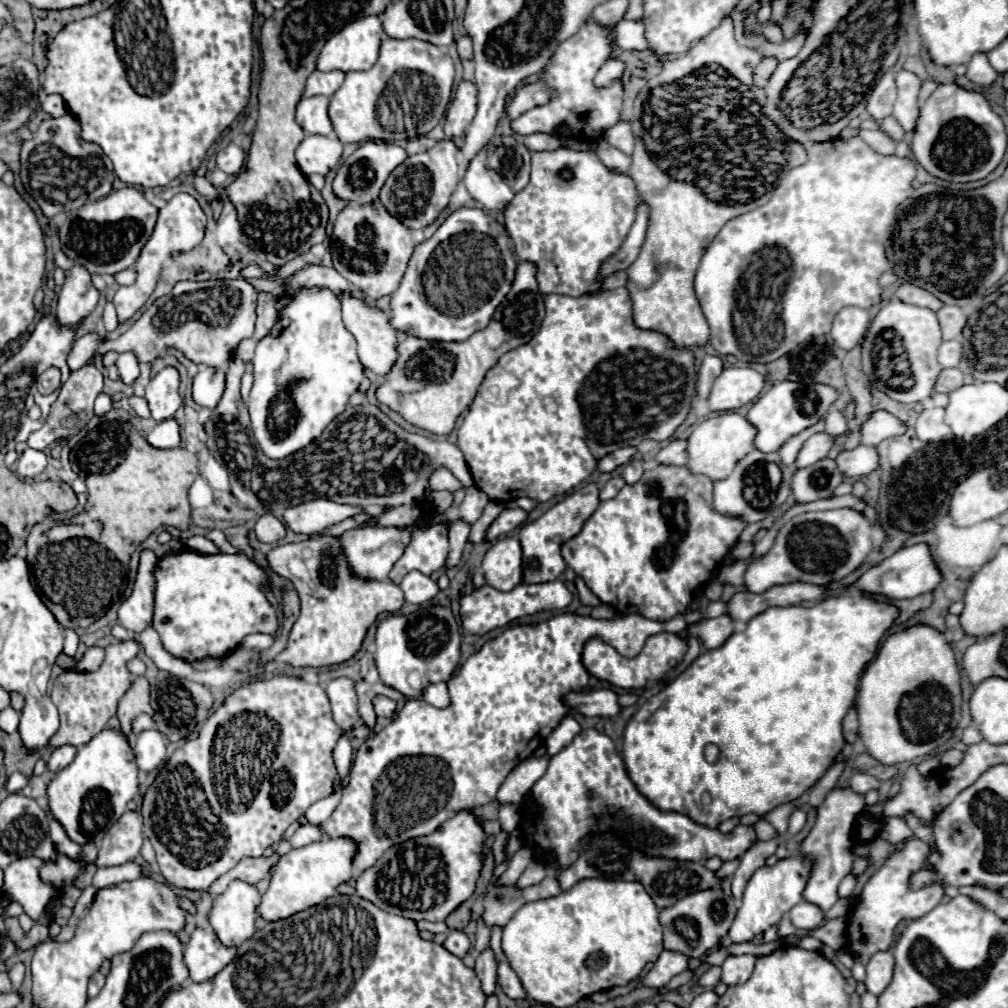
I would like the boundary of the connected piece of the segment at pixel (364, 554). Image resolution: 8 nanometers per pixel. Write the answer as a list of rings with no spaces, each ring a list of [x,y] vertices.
[[[360,526],[360,528],[346,530],[340,536],[340,540],[342,540],[342,550],[344,550],[344,556],[346,556],[346,562],[348,562],[348,568],[352,570],[352,574],[362,580],[380,580],[382,582],[382,580],[386,580],[394,562],[404,552],[404,546],[408,544],[408,534],[394,526],[388,526],[388,528]]]

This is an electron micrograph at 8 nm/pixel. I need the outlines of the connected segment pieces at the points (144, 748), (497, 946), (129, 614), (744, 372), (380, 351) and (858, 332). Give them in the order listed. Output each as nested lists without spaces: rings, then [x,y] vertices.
[[[146,730],[136,738],[134,744],[134,758],[140,772],[154,772],[164,764],[166,756],[166,742],[158,730]]]
[[[498,926],[491,928],[490,946],[495,953],[496,961],[501,962],[506,959],[501,948],[502,929]]]
[[[146,550],[140,554],[140,568],[138,568],[134,592],[118,610],[120,624],[126,630],[136,632],[136,634],[140,634],[144,628],[148,628],[148,614],[152,614],[152,610],[154,610],[152,594],[156,588],[156,580],[154,580],[156,562],[158,562],[158,558],[154,556],[154,552]]]
[[[728,366],[724,374],[714,382],[708,396],[708,408],[712,412],[738,410],[758,398],[764,388],[764,376],[752,368]]]
[[[348,294],[342,296],[342,318],[344,318],[344,324],[346,328],[350,330],[350,334],[356,338],[358,342],[358,356],[360,356],[360,362],[372,370],[372,372],[378,372],[380,376],[386,376],[392,366],[396,364],[398,360],[398,330],[394,330],[390,326],[390,318],[388,314],[380,312],[380,310],[372,310],[368,306],[364,306],[364,302],[360,302],[358,298],[352,298]]]
[[[844,308],[834,318],[834,326],[832,326],[830,336],[838,348],[852,350],[862,340],[868,326],[870,326],[868,310]]]

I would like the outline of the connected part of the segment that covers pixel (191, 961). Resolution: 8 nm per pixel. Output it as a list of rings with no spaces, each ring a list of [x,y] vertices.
[[[194,930],[190,942],[184,946],[184,964],[194,982],[214,978],[234,956],[236,948],[222,946],[216,934],[206,930]]]

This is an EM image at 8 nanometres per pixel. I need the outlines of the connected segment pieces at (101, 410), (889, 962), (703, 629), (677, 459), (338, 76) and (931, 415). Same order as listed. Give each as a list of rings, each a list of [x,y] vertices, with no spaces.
[[[100,394],[100,398],[96,398],[96,404],[94,404],[94,414],[96,416],[104,416],[112,410],[112,402],[110,402],[110,396],[106,394]]]
[[[890,950],[876,952],[868,966],[866,966],[866,988],[868,992],[880,996],[886,986],[892,982],[892,970],[894,970],[894,956]]]
[[[722,614],[714,620],[702,620],[700,624],[688,626],[688,634],[698,636],[706,650],[714,650],[734,634],[734,620],[728,614]]]
[[[672,440],[668,446],[664,446],[656,454],[656,460],[668,466],[684,466],[686,464],[686,440]]]
[[[314,70],[310,76],[308,76],[308,82],[306,82],[306,92],[304,96],[332,96],[344,82],[344,72],[338,72],[338,70],[332,70],[332,72],[320,72],[320,70]]]
[[[926,408],[916,422],[916,434],[924,442],[940,442],[952,436],[944,422],[944,408]]]

